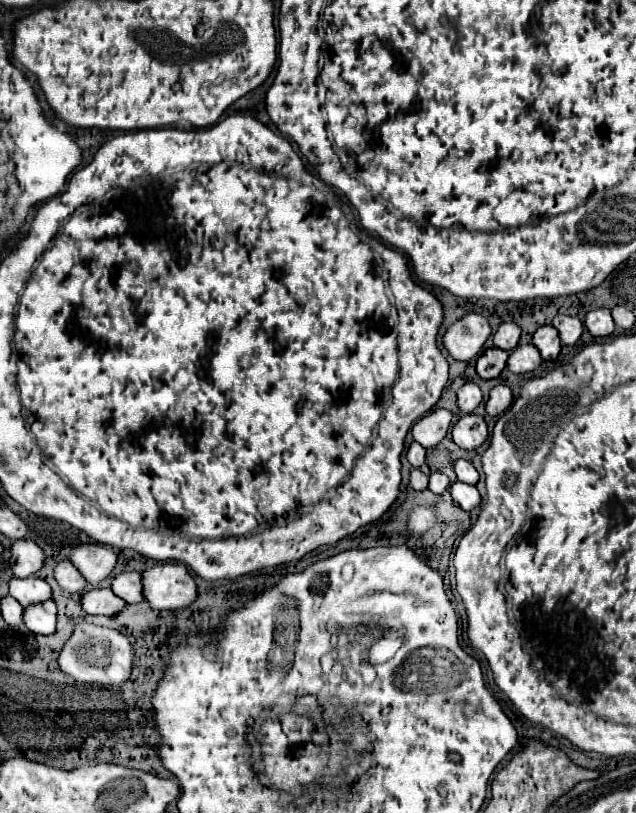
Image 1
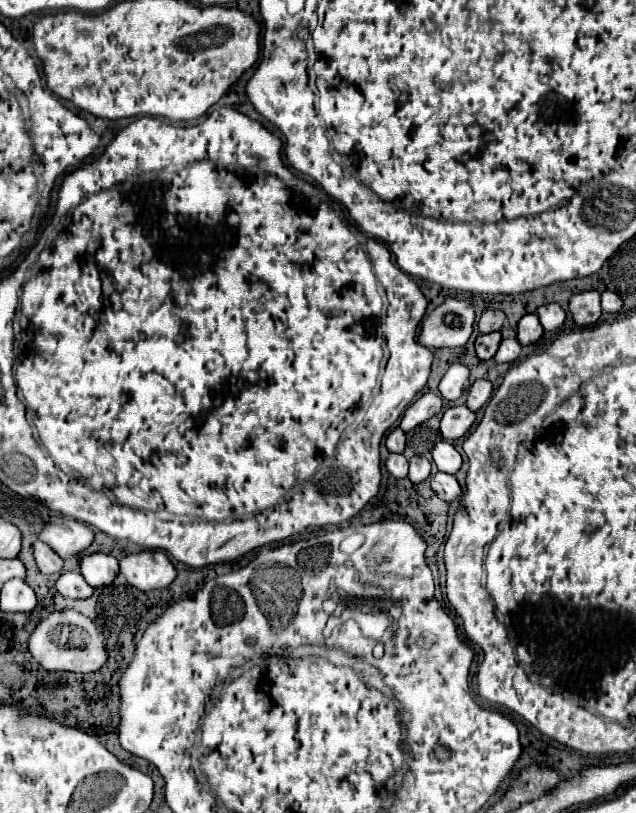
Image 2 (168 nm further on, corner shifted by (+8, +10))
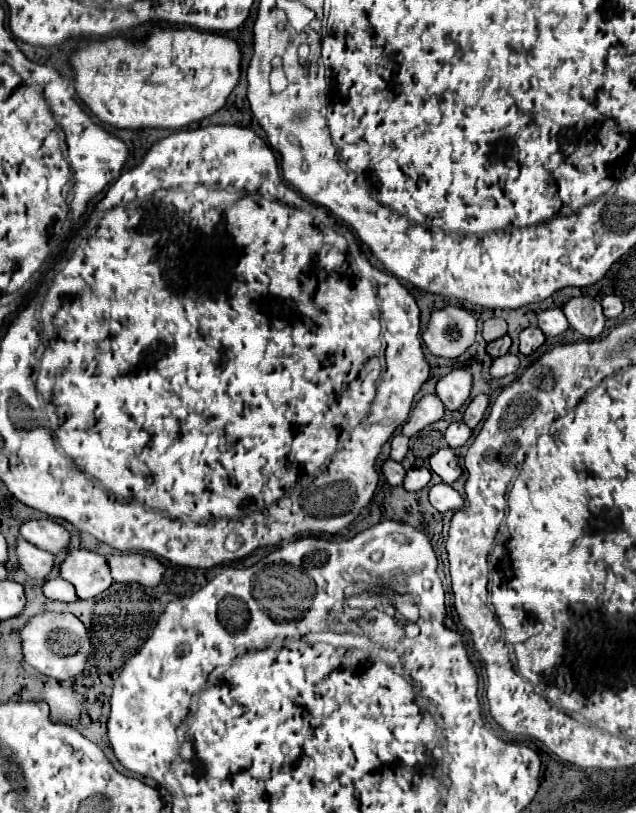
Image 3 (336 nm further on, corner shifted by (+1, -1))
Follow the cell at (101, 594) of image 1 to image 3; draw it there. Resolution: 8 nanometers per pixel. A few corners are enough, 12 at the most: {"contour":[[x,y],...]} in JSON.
{"contour":[[50,578],[42,592],[50,600],[78,600],[72,584]]}

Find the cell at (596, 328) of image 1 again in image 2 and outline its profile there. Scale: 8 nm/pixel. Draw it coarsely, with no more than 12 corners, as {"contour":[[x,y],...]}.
{"contour":[[597,291],[577,293],[569,311],[577,325],[595,325],[601,317]]}

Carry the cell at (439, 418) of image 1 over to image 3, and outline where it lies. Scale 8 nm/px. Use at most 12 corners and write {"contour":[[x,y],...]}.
{"contour":[[436,394],[422,396],[402,426],[404,436],[414,436],[424,426],[444,416]]}

